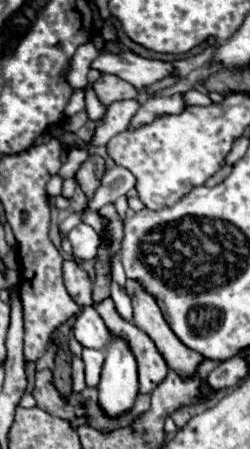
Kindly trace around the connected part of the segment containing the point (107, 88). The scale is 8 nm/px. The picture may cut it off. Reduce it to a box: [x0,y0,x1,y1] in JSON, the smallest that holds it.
[92,74,138,106]

